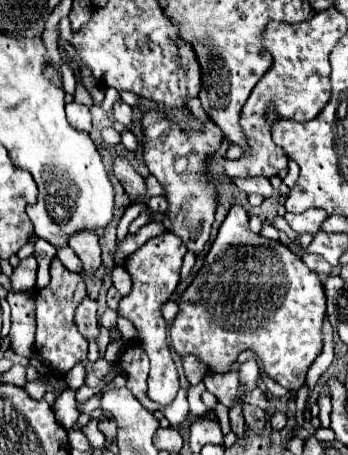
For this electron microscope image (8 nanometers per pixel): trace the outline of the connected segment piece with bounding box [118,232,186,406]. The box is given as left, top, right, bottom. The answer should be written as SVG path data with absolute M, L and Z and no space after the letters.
M162 232L160 236L150 238L144 246L140 246L136 252L132 252L124 262L124 268L128 270L130 278L132 278L132 290L126 298L120 300L118 316L128 318L138 330L138 340L140 340L142 348L146 348L146 354L150 358L148 398L162 406L166 406L174 400L180 384L178 384L176 364L170 358L168 340L166 340L168 326L162 318L160 306L164 302L168 302L168 298L172 296L172 292L178 286L184 254L186 254L186 246L182 244L182 240L178 240L178 236L174 236L174 232Z

